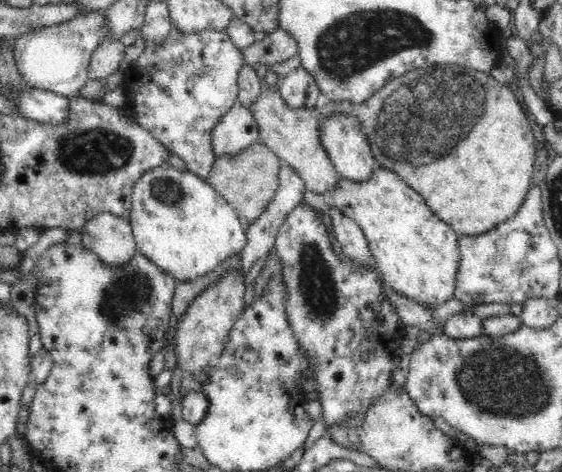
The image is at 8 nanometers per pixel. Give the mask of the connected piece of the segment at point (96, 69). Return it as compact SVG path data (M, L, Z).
M120 39L101 42L91 57L88 79L98 80L113 75L125 57L125 46Z

